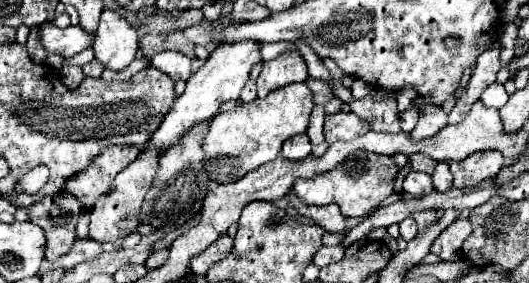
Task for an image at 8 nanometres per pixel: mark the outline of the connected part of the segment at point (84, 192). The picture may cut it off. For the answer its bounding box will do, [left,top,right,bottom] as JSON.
[66,147,138,207]

